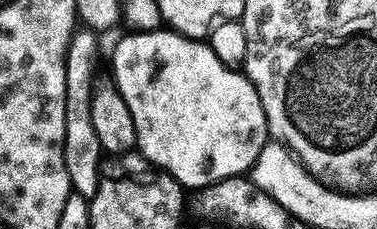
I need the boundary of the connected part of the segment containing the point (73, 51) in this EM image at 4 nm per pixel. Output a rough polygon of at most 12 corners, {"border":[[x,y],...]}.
{"border":[[73,33],[66,55],[64,158],[72,188],[92,198],[102,150],[90,119],[96,37]]}

